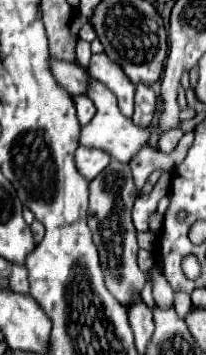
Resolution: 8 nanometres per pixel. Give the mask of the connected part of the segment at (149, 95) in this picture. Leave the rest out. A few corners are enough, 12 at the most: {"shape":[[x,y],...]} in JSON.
{"shape":[[137,85],[133,121],[149,127],[157,109],[157,95]]}

